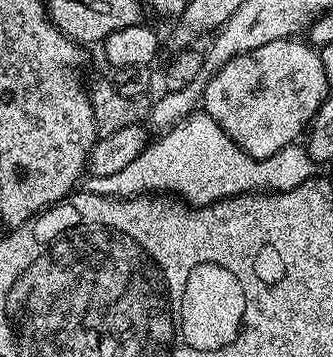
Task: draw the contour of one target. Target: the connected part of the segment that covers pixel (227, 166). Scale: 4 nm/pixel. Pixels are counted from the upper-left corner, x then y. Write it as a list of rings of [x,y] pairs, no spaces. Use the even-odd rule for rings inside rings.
[[[200,109],[177,123],[175,127],[165,130],[160,140],[149,144],[149,147],[130,165],[125,165],[118,173],[110,173],[110,177],[92,177],[86,183],[87,190],[94,195],[111,195],[117,199],[130,199],[133,195],[146,195],[149,193],[171,193],[183,202],[193,207],[205,207],[216,203],[220,199],[229,199],[231,195],[247,195],[249,191],[260,193],[279,193],[289,191],[313,178],[314,160],[303,146],[293,145],[278,149],[265,159],[250,157],[239,147],[229,135],[220,128],[218,121],[210,117],[208,112]]]

